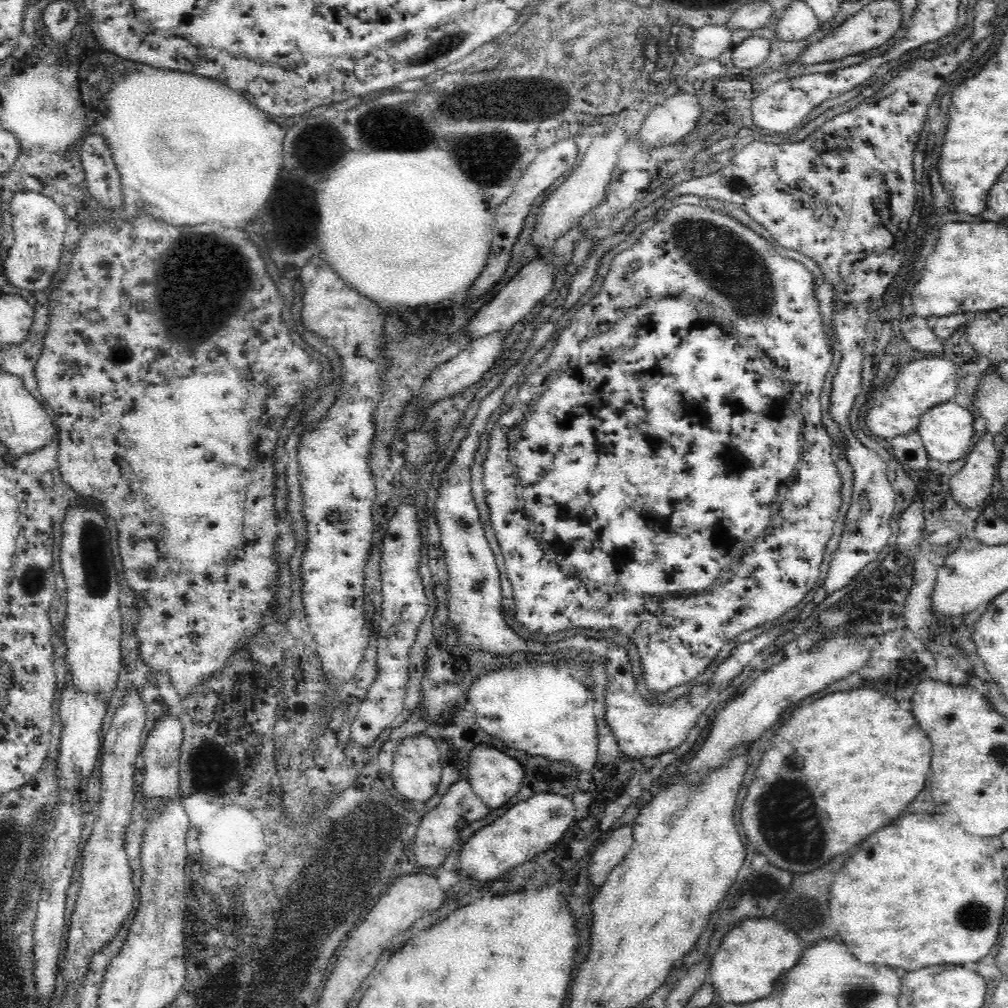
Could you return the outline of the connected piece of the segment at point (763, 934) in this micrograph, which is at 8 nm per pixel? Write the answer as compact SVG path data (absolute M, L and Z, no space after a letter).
M747 917L736 922L724 933L710 960L710 974L717 1001L746 1004L762 1000L772 992L780 974L796 966L802 952L802 940L775 918Z

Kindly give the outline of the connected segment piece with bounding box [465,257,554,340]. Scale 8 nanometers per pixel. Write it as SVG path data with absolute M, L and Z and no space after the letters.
M542 257L531 260L498 290L478 312L473 314L465 331L471 340L498 331L509 331L516 322L522 321L532 312L534 305L549 294L552 286L554 286L554 267L552 264L546 263Z

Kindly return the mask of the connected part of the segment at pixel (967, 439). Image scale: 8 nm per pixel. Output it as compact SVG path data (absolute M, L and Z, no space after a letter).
M952 398L934 406L934 408L930 408L921 417L916 430L920 433L920 438L928 456L945 466L947 463L953 463L955 460L966 456L972 449L972 439L975 435L972 424L974 424L972 414Z

